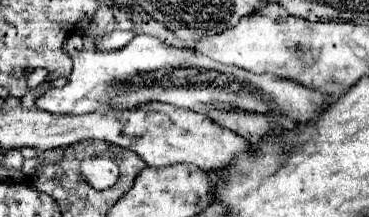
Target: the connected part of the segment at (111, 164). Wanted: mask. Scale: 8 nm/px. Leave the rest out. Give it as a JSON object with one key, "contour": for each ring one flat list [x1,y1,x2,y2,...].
{"contour":[[95,155,81,163,81,175,93,189,105,191,117,183,119,165,115,159,109,159,105,155]]}

